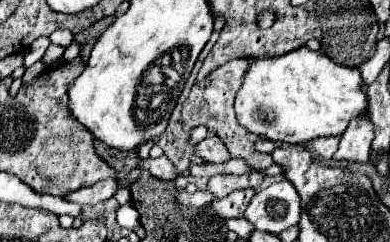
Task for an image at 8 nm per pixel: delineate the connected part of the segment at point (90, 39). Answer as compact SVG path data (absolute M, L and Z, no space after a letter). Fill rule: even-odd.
M105 17L105 19L101 19L101 21L97 21L93 27L89 27L89 29L85 29L85 31L81 31L81 33L75 35L75 41L81 45L81 57L83 57L83 59L89 59L89 53L91 53L93 45L97 43L97 39L101 37L101 33L103 33L113 21L115 21L115 17Z

